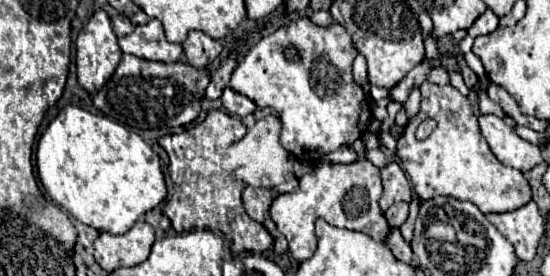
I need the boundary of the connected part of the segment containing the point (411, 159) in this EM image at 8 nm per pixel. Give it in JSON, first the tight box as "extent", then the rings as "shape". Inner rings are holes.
{"extent":[398,81,532,213],"shape":[[[424,81],[420,85],[422,105],[418,115],[406,125],[398,139],[400,165],[412,179],[414,191],[420,199],[436,195],[454,197],[474,203],[482,213],[504,213],[526,205],[532,197],[530,185],[518,169],[502,165],[490,151],[486,139],[480,135],[476,115],[468,99],[452,85],[432,85]],[[424,119],[434,119],[436,129],[424,139],[416,139],[416,129]]]}

